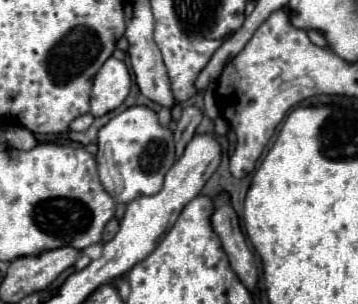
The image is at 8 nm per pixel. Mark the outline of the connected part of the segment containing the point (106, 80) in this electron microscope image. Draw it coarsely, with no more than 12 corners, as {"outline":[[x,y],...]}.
{"outline":[[113,56],[93,80],[91,114],[103,116],[129,94],[131,76]]}

